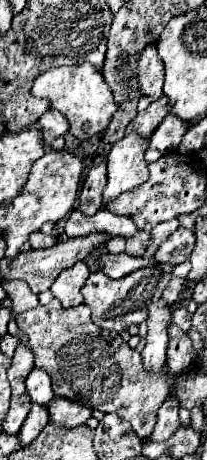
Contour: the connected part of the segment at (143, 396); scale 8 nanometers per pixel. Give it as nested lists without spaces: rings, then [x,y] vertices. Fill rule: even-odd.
[[[56,299],[48,305],[38,305],[30,309],[28,313],[16,315],[16,325],[20,331],[28,335],[30,349],[34,353],[36,367],[42,367],[52,377],[52,391],[58,397],[66,397],[72,401],[78,401],[90,409],[100,409],[104,413],[116,413],[124,421],[132,425],[136,435],[140,439],[148,439],[156,425],[156,411],[162,405],[162,401],[168,397],[172,389],[172,379],[168,379],[166,369],[160,375],[150,375],[142,367],[142,357],[136,349],[128,347],[126,341],[118,333],[100,329],[90,319],[90,309],[86,305],[76,305],[72,309],[64,309]]]

